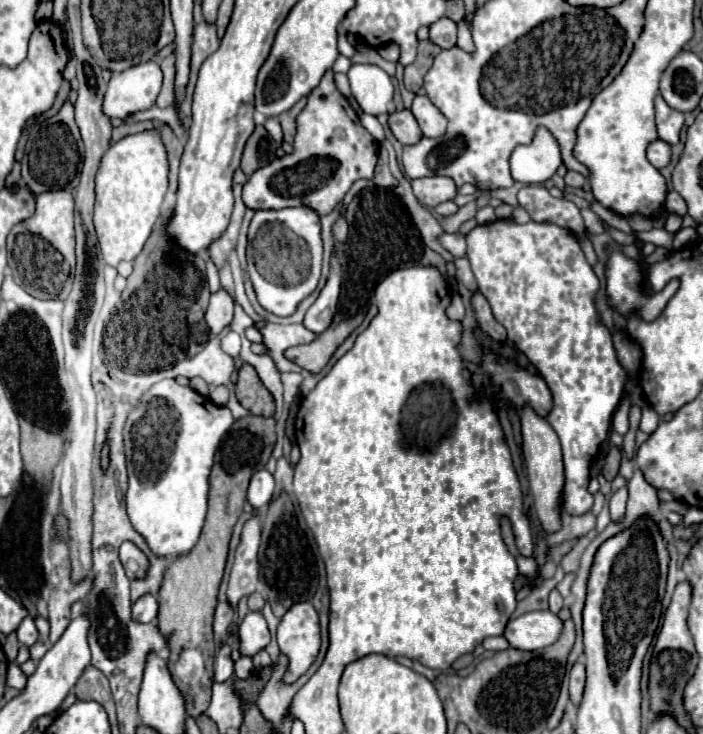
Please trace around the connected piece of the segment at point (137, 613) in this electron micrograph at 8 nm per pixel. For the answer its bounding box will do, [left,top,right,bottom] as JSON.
[132,595,158,623]

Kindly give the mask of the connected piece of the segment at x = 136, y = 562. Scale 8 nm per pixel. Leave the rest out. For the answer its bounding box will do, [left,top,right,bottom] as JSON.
[120,541,148,579]

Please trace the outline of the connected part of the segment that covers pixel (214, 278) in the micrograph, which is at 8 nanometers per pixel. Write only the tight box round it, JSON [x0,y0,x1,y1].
[206,259,220,293]

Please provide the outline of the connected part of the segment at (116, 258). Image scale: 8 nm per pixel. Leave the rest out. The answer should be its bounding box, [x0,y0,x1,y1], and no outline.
[94,131,168,265]

